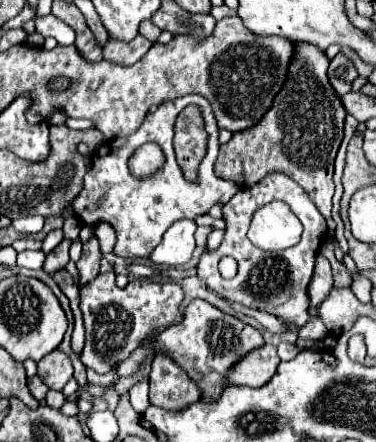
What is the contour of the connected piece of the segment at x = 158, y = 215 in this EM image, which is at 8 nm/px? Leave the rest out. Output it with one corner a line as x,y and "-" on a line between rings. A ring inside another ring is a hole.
189,94
171,102
165,102
159,106
157,112
147,114
145,122
139,126
137,132
129,134
127,138
115,138
109,142
103,142
99,150
95,152
95,164
91,164
91,170
85,178
85,188
81,194
73,200
73,212
81,220
81,224
97,226
99,222
107,222
113,226
117,234
117,242
113,248
113,254
119,258
149,258
153,248
161,242
161,236
165,230
181,220
181,218
197,218
201,214
207,214
215,204
225,204
231,200
231,196
237,190
237,184
229,180
221,180
213,174
213,164
219,152
219,128
217,120
213,116
211,104
197,94
-
187,104
197,104
203,110
205,118
205,130
209,132
209,152
205,154
201,166
199,166
199,182
191,184
181,176
181,170
175,160
173,150
173,124
181,108
-
145,142
155,142
165,152
165,164
159,168
151,178
135,178
129,172
129,158
131,154

